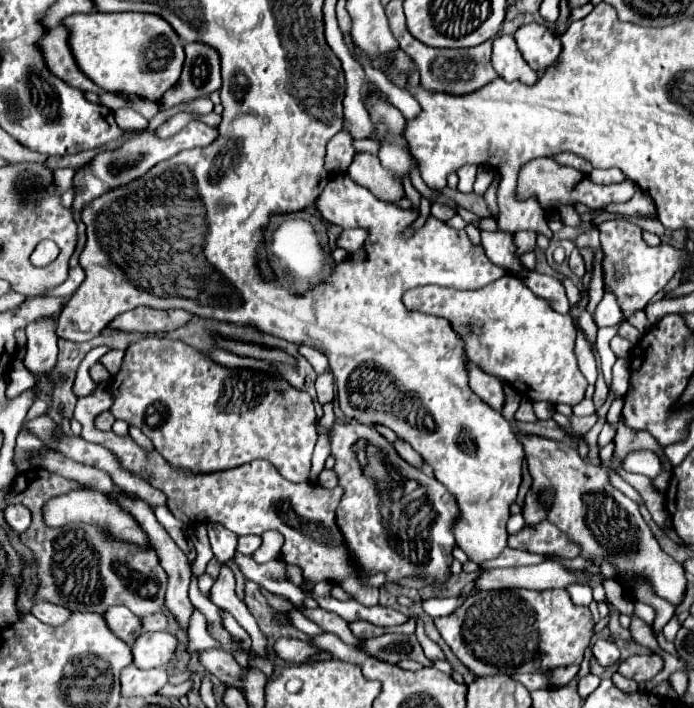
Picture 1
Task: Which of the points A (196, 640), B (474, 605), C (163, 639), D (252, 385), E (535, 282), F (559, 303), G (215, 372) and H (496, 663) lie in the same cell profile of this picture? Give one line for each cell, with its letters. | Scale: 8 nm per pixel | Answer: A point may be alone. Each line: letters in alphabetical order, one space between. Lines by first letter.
A
B H
C
D G
E F

